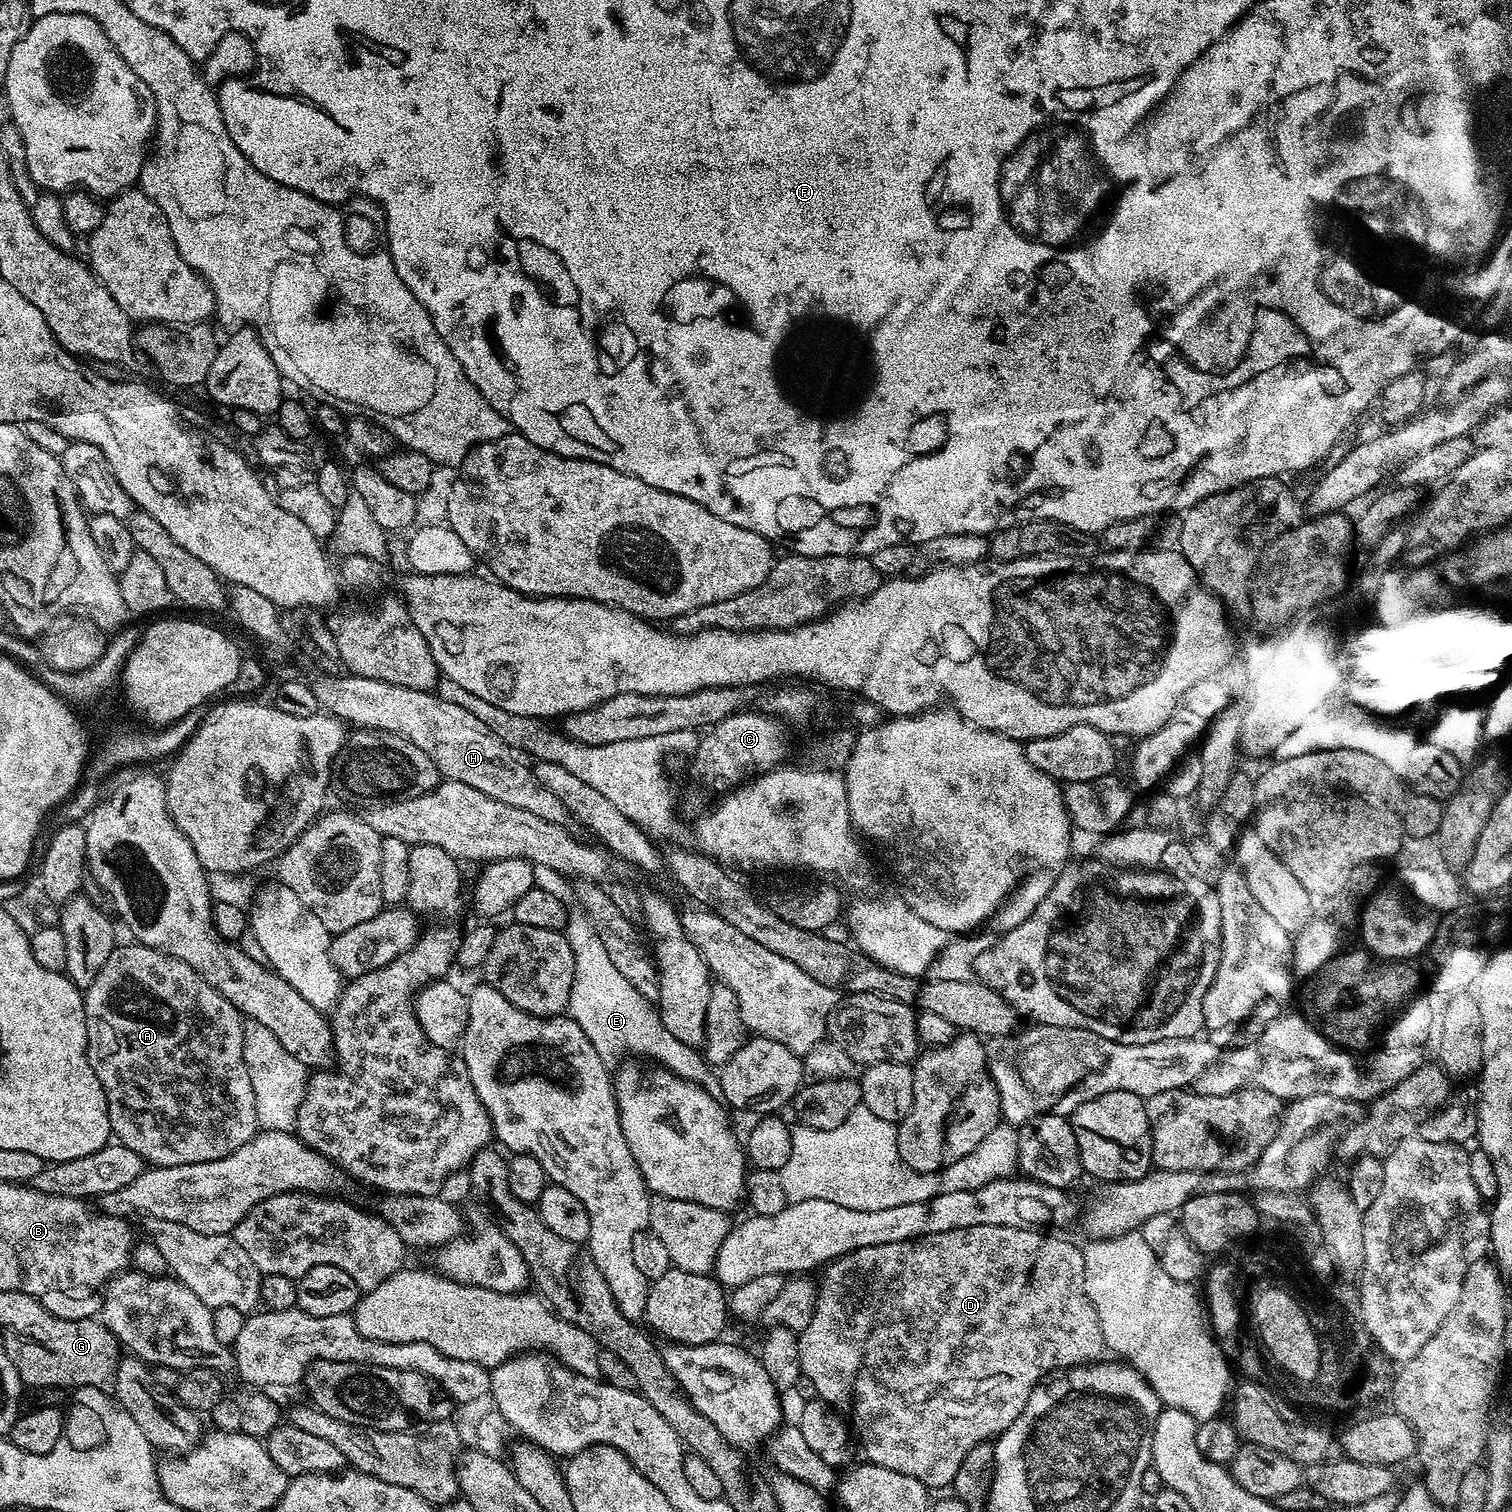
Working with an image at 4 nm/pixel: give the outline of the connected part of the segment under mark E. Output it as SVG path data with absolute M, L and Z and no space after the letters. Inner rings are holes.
M579 910L569 911L562 929L565 938L570 942L570 950L574 956L572 971L572 989L568 995L567 1015L578 1026L582 1026L582 1034L590 1038L590 1042L601 1056L611 1058L619 1052L633 1052L636 1056L649 1056L649 1061L663 1066L683 1080L704 1082L710 1071L703 1055L695 1047L684 1045L674 1038L663 1026L657 1009L644 996L618 974L614 962L606 955L598 934L594 934L594 926Z

